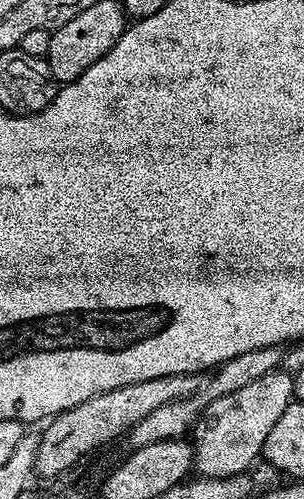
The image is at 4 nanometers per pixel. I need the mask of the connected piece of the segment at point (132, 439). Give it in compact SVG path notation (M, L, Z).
M280 347L250 349L250 353L238 353L238 357L234 357L229 363L220 364L201 382L200 387L193 395L178 401L170 401L170 405L162 405L160 408L154 409L154 413L142 417L142 421L138 421L131 427L126 433L129 448L145 447L154 445L158 441L170 441L187 436L195 428L196 422L200 420L200 414L211 403L218 401L218 397L226 397L226 393L234 393L245 385L254 385L254 381L258 381L258 377L266 377L271 371L277 370L282 363L282 354L280 355L280 353L282 353Z

